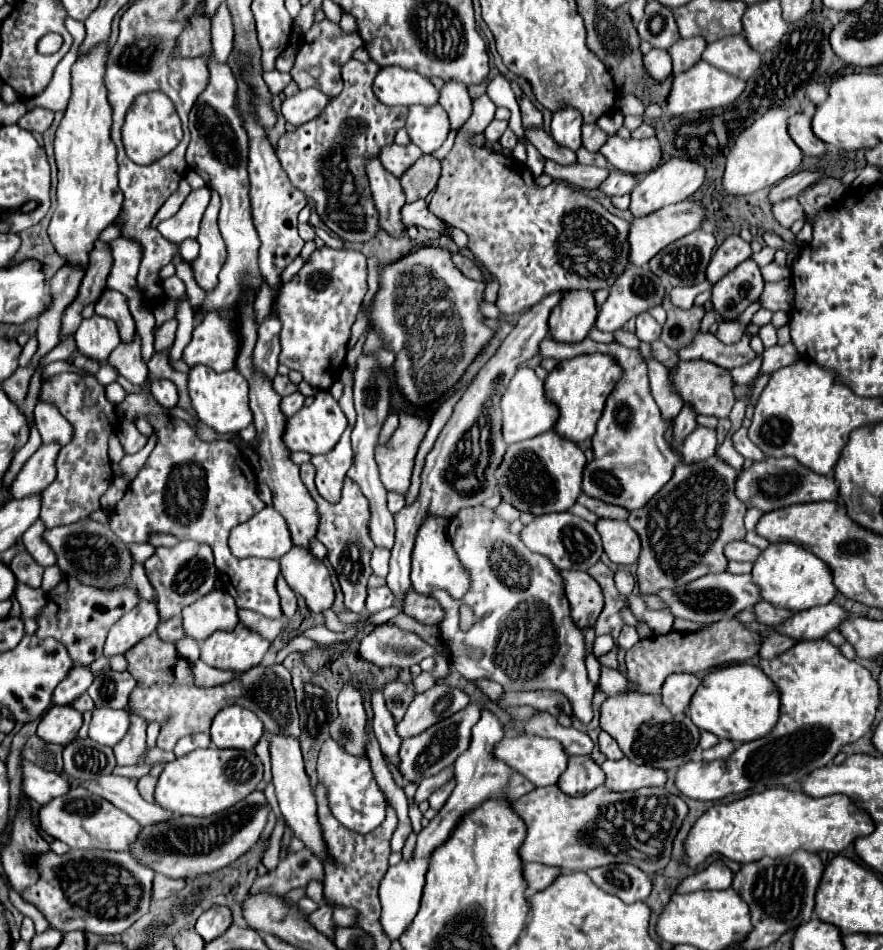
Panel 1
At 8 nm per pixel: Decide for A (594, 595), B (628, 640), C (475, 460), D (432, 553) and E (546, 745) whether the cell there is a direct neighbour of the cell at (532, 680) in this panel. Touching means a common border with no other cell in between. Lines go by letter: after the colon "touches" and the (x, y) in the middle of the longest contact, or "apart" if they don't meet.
A: touches (568, 603)
B: apart
C: touches (464, 507)
D: touches (461, 566)
E: apart

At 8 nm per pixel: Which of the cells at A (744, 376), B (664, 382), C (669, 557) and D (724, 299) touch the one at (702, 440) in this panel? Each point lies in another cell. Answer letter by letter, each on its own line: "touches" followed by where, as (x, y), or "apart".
A: apart
B: apart
C: touches (698, 462)
D: apart

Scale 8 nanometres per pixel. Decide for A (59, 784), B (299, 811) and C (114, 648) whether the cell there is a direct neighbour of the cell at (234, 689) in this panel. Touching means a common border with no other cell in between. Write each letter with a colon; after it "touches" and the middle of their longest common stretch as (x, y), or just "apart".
A: apart
B: touches (284, 734)
C: touches (139, 641)

